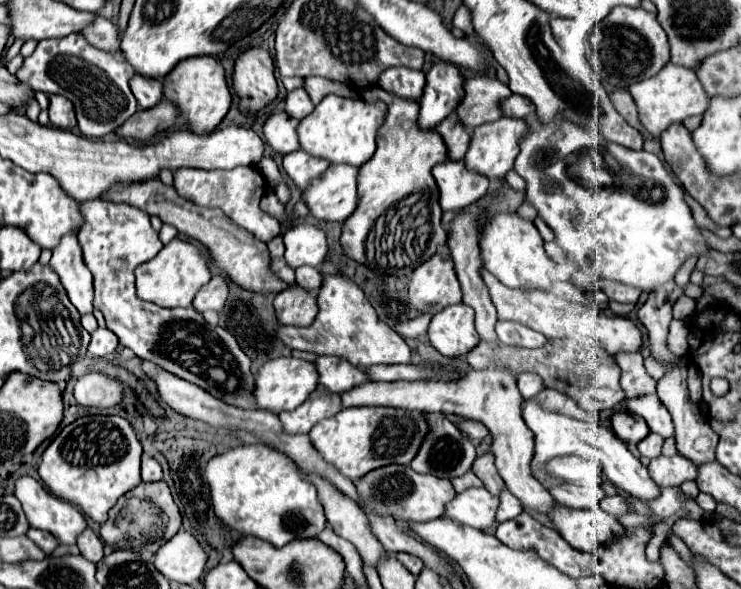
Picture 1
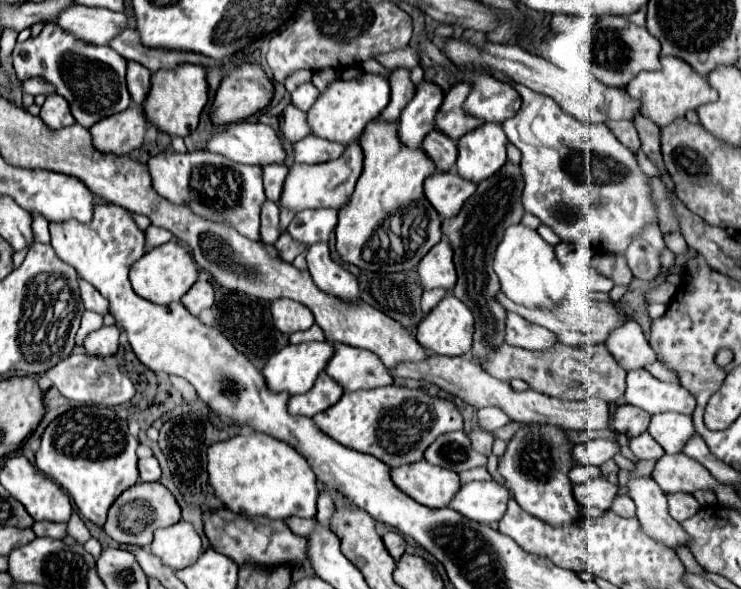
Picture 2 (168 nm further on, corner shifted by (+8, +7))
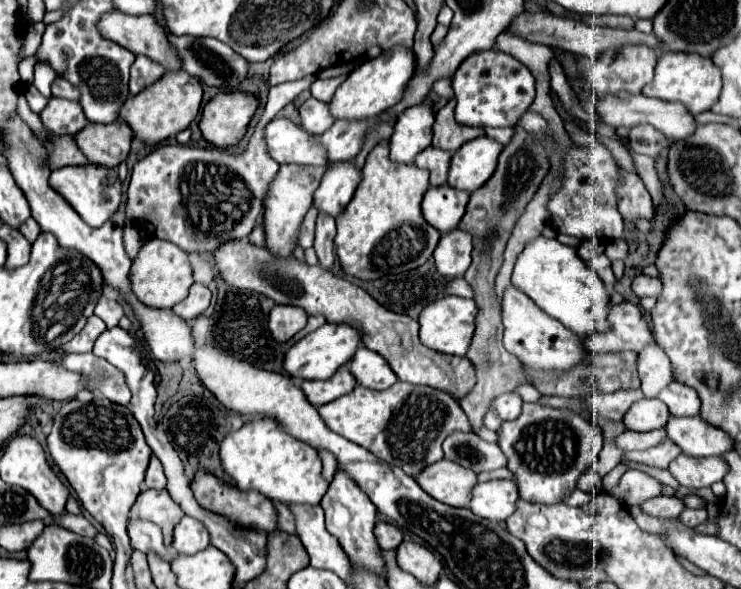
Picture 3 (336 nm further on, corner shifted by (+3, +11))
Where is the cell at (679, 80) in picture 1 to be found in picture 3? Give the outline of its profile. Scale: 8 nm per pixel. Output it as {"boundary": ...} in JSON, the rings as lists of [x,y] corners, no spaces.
{"boundary":[[[664,52],[658,58],[654,80],[644,86],[642,94],[652,96],[652,98],[660,98],[666,102],[678,102],[680,100],[696,116],[696,114],[712,108],[712,104],[720,96],[720,88],[722,88],[720,70],[712,64],[710,58],[692,56],[692,54],[684,54],[684,52]]]}

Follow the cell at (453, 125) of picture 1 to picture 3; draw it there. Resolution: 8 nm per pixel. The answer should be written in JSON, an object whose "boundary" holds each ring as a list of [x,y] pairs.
{"boundary":[[[428,146],[424,152],[420,152],[416,156],[414,164],[418,168],[430,172],[430,186],[442,186],[442,184],[446,184],[446,176],[448,176],[448,168],[450,168],[450,158],[452,158],[450,152]]]}

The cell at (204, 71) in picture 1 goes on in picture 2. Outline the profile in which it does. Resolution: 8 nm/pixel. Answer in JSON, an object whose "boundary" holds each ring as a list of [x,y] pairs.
{"boundary":[[[179,64],[179,66],[171,68],[169,74],[171,74],[169,78],[173,78],[173,86],[161,86],[163,70],[153,74],[153,80],[151,80],[153,86],[151,86],[151,92],[147,94],[143,108],[145,108],[151,124],[155,124],[157,128],[161,128],[167,134],[185,138],[191,132],[195,132],[195,128],[199,124],[199,116],[209,100],[207,72],[205,72],[205,68],[199,68],[199,64]]]}

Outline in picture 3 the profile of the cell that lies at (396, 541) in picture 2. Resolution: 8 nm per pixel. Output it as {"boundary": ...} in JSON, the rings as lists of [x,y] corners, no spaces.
{"boundary":[[[378,522],[374,528],[374,536],[382,550],[394,550],[402,542],[402,532],[398,530],[398,526],[388,522]]]}

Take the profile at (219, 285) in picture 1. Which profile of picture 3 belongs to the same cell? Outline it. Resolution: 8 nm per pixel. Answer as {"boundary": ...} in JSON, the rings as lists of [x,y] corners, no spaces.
{"boundary":[[[192,284],[190,288],[190,294],[178,302],[172,312],[176,312],[176,316],[182,316],[184,320],[190,320],[190,318],[196,318],[200,316],[210,304],[210,290],[204,286],[204,284]]]}

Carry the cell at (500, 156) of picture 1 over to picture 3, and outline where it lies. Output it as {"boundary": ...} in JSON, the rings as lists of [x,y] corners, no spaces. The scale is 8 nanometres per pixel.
{"boundary":[[[488,136],[466,142],[460,150],[452,154],[446,184],[466,192],[478,190],[496,170],[496,160],[500,152],[502,146]]]}

